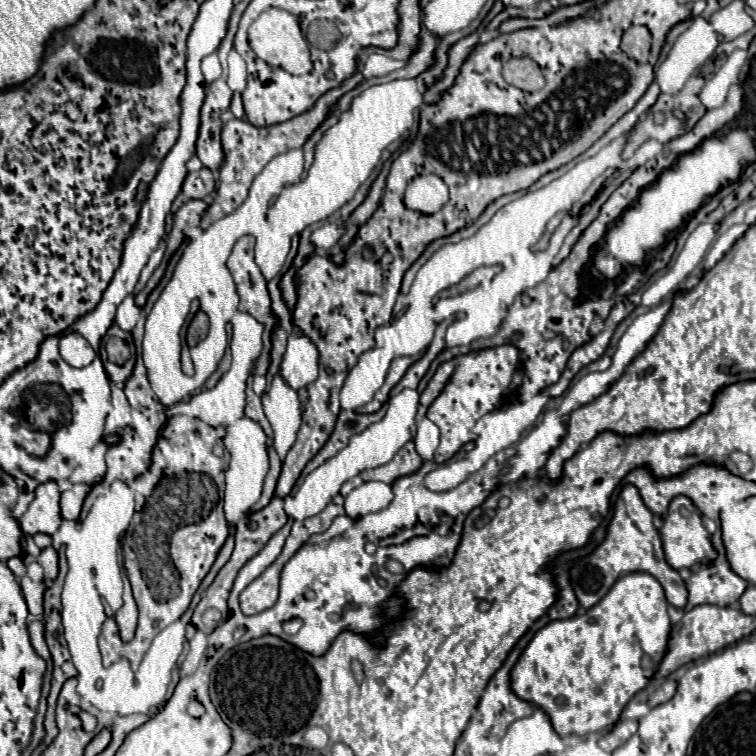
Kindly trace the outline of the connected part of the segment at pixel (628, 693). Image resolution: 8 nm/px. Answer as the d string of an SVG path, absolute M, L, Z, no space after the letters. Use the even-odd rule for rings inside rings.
M652 574L620 576L610 592L582 616L554 620L536 632L512 670L512 690L540 706L560 736L582 736L614 724L628 700L648 686L666 654L670 636L666 608L664 590ZM558 696L566 698L564 706L556 704Z

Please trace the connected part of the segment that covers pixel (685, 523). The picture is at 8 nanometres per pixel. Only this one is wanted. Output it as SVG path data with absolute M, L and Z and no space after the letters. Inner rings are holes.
M676 496L676 498L670 500L670 506L668 506L666 514L662 516L660 538L662 538L662 548L664 548L664 554L666 554L666 562L676 570L692 568L698 562L716 558L716 552L710 544L710 534L702 526L700 510L686 496Z

